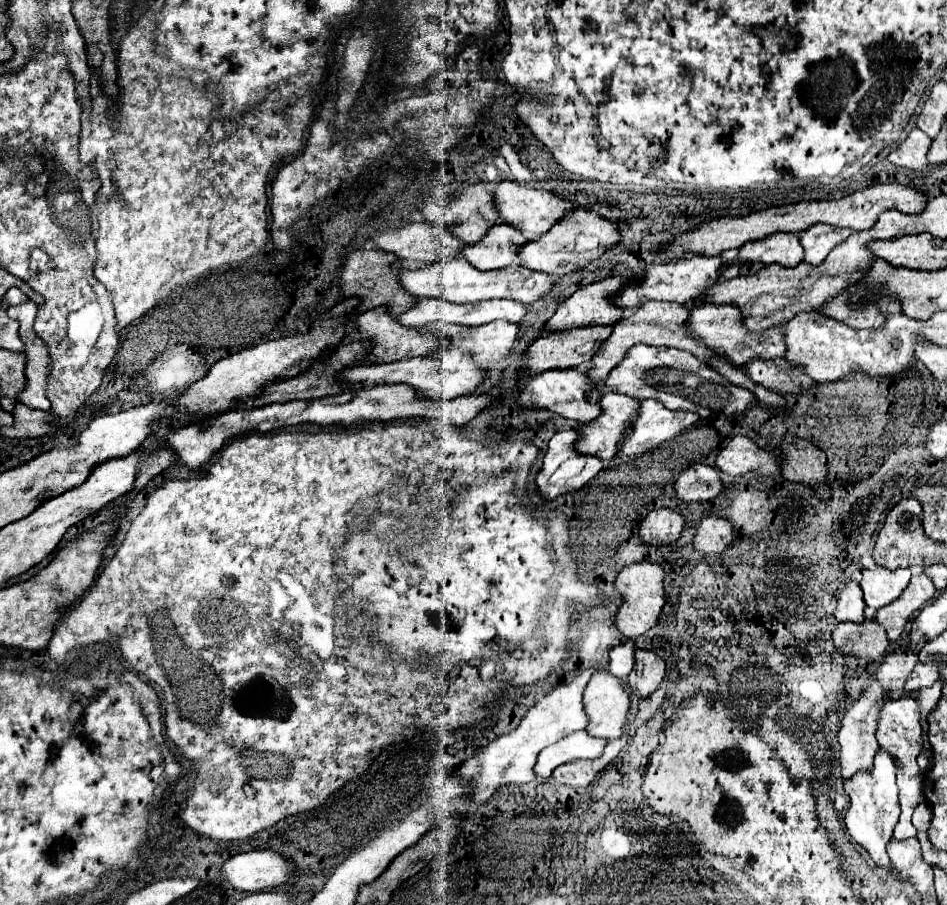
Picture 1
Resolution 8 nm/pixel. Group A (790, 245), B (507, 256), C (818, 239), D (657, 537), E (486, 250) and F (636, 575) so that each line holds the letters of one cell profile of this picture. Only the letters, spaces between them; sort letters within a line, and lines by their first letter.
A
B E
C
D
F

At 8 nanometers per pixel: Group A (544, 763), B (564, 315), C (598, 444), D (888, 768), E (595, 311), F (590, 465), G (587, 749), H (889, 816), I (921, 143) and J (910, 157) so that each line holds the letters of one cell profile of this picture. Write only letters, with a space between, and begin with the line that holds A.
A G
B E
C
D H
F
I J

